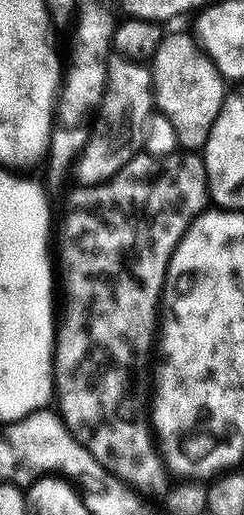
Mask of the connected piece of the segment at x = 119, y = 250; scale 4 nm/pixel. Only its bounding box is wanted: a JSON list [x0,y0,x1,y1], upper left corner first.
[55,151,211,499]

